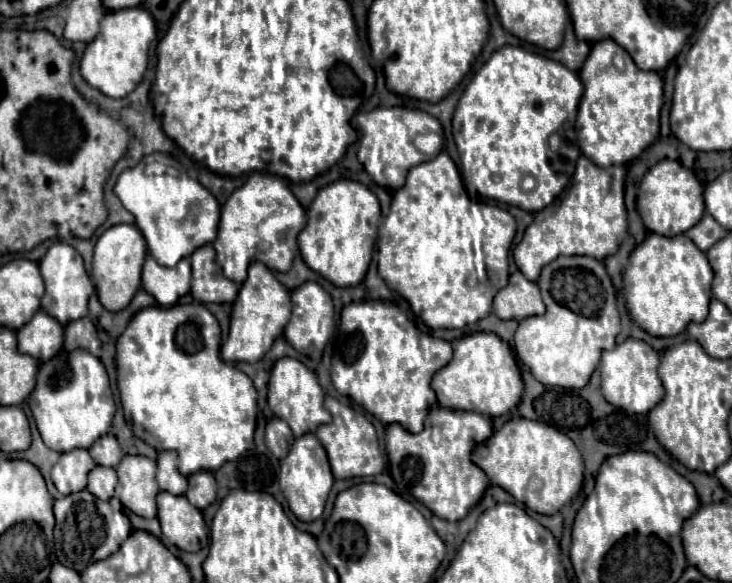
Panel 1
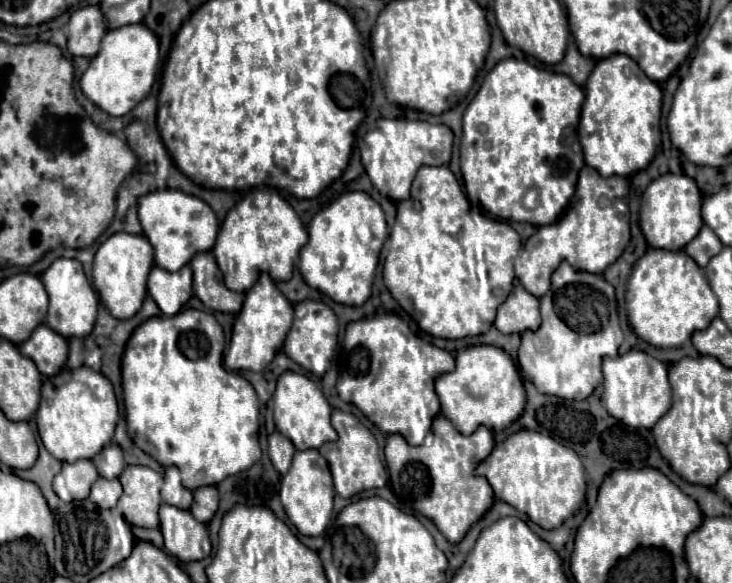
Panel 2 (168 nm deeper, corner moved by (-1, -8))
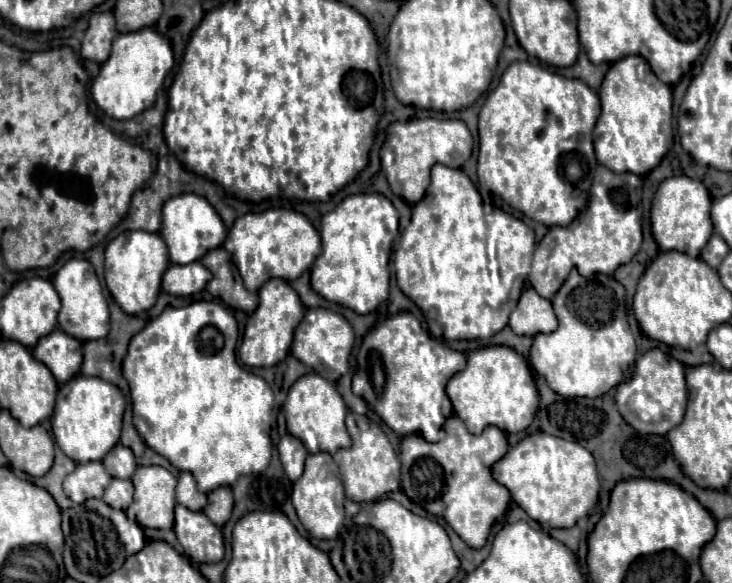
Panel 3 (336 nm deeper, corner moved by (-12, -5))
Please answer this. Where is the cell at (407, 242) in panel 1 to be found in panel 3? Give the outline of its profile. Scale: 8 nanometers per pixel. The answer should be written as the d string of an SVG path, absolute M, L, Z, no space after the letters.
M434 165L432 167L432 181L430 181L430 187L426 191L426 195L412 207L412 219L410 219L410 225L404 229L402 237L400 237L399 243L396 244L391 261L393 269L398 277L398 287L402 289L402 293L406 297L410 297L424 313L424 317L428 319L428 329L434 337L442 337L442 339L448 339L448 341L456 341L456 339L488 339L492 335L496 335L500 329L504 329L508 325L508 317L510 317L510 311L515 309L514 305L517 305L520 295L527 287L530 281L528 281L528 275L530 275L530 263L532 263L532 253L534 253L534 247L536 247L536 239L534 239L534 231L524 225L520 219L512 217L510 213L503 211L502 209L490 204L484 203L480 193L476 191L476 187L468 175L462 171L462 169L454 169L454 167L446 167L446 165Z

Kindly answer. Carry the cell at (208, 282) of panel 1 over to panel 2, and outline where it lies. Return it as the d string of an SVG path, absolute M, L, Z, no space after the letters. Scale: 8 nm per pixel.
M211 252L193 256L189 266L193 270L193 292L207 308L231 314L237 314L241 310L243 294L233 292L223 284L215 256Z

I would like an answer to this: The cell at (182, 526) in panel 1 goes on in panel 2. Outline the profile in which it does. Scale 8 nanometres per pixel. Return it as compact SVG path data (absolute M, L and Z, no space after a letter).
M161 504L159 518L167 552L177 556L181 562L203 560L209 556L211 542L207 526L197 522L189 510Z

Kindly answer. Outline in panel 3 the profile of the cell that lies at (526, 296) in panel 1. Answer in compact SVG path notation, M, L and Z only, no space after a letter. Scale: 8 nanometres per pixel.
M528 287L520 295L516 309L510 313L510 329L516 335L536 335L550 333L556 329L556 315L552 311L552 303L536 293L536 289Z

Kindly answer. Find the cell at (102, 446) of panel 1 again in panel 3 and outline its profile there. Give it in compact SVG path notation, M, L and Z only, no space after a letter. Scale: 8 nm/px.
M118 443L102 461L104 461L104 467L108 469L108 473L118 479L130 479L132 473L136 471L134 453L132 453L132 449L124 447L122 443Z

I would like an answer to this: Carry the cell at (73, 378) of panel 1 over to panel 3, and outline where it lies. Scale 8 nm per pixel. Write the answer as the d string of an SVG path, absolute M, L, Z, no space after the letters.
M76 375L60 385L52 415L52 435L55 443L76 463L100 461L118 441L122 429L126 399L122 391L100 377Z

